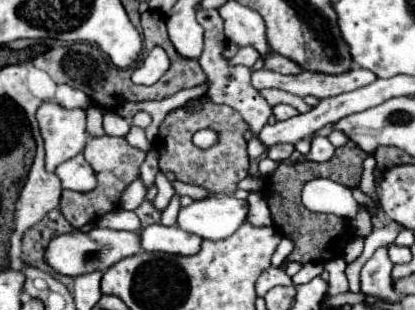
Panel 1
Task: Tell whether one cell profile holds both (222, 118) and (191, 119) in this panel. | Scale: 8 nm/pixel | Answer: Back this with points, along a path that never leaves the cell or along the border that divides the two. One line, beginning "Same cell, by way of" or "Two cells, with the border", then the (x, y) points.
Same cell, by way of (206, 121)

